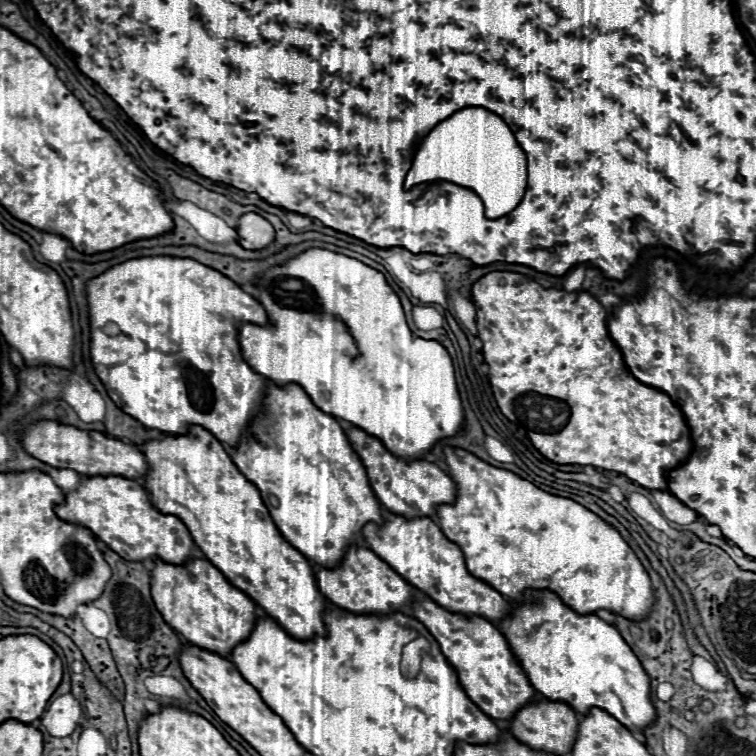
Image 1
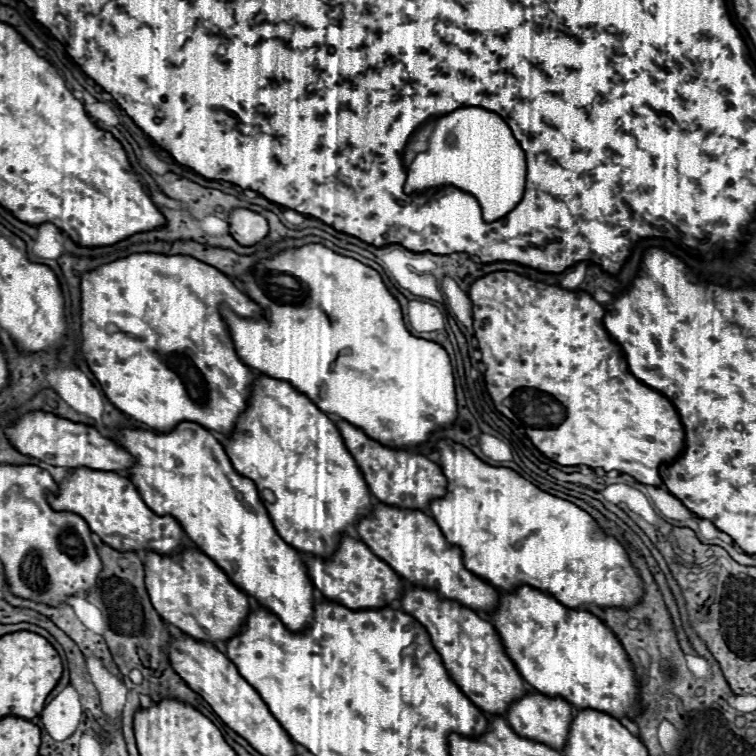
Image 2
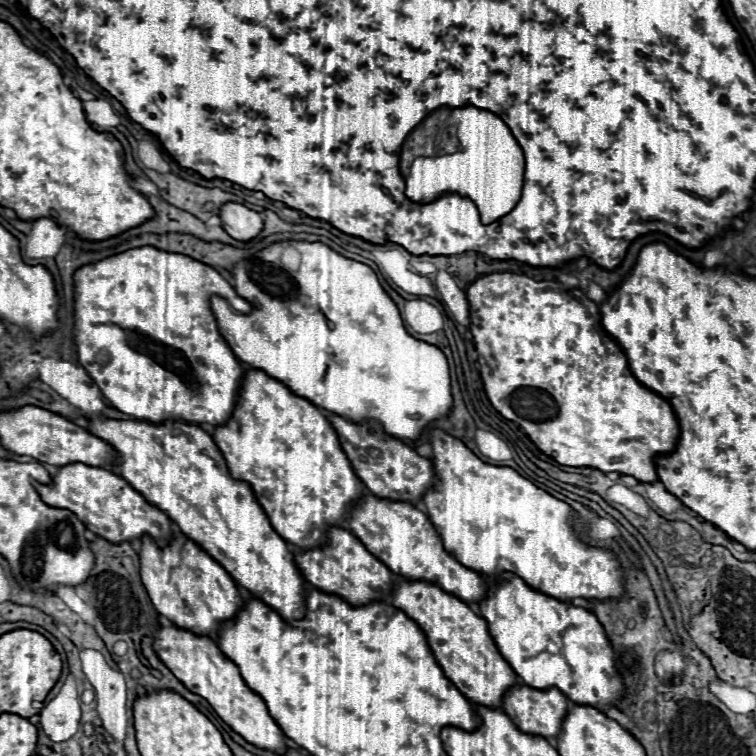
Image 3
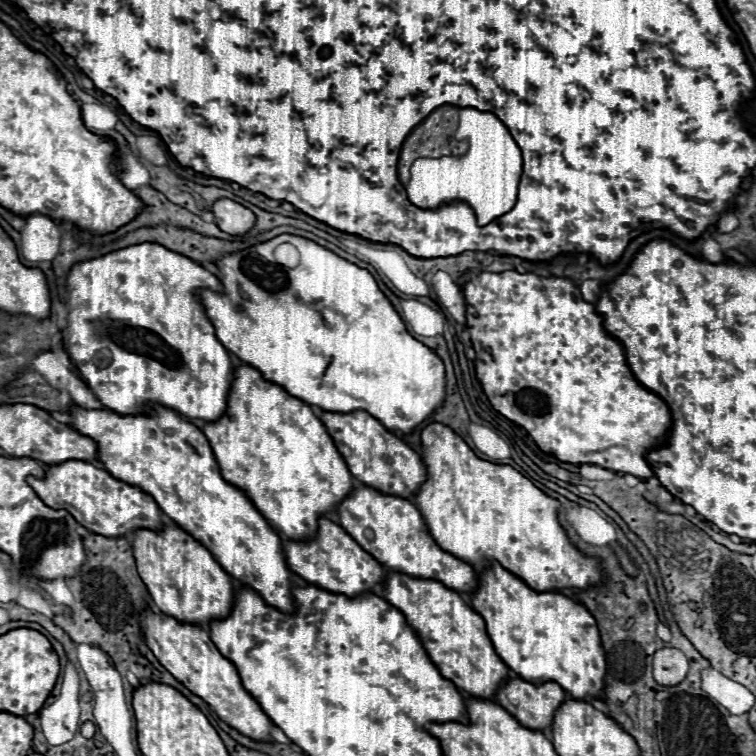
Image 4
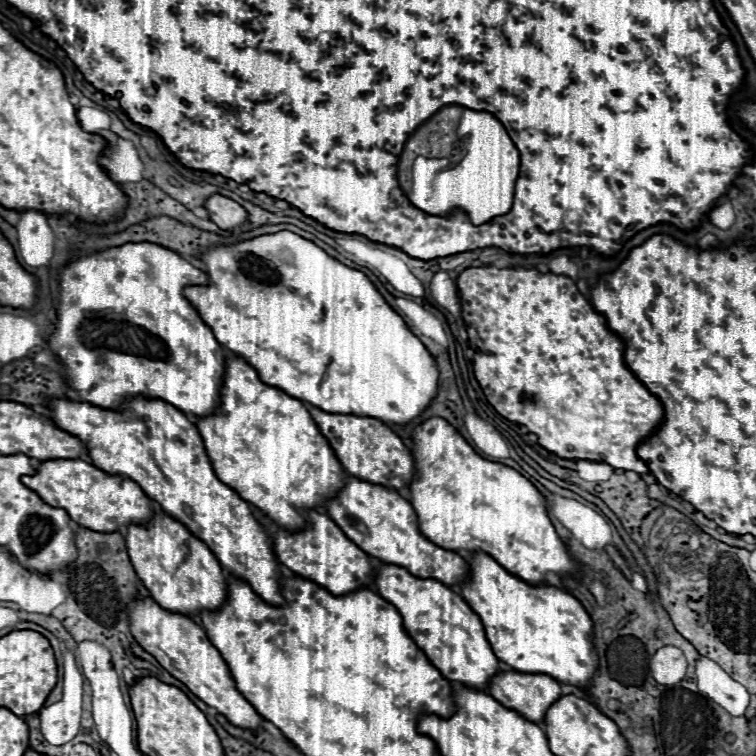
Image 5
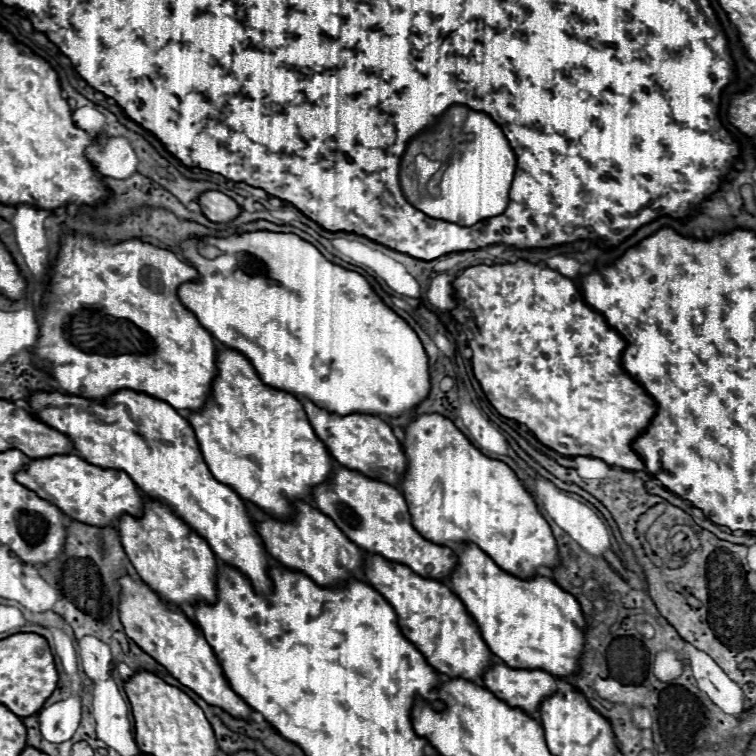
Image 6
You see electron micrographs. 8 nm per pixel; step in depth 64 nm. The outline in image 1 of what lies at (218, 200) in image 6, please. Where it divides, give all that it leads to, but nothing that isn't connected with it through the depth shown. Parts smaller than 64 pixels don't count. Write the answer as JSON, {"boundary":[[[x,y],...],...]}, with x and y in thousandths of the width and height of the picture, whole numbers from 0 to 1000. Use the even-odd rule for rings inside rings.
{"boundary":[[[328,280],[315,294],[315,320],[325,331],[347,331],[365,315],[365,304],[347,286]]]}

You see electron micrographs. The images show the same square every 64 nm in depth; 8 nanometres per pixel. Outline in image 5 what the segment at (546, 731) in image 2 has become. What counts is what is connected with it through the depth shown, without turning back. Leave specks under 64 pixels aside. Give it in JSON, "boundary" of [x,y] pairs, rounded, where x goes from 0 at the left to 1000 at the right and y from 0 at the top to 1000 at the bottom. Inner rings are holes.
{"boundary":[[[661,889],[648,899],[648,921],[664,934],[685,942],[698,955],[714,958],[725,937],[743,921],[741,905],[720,892]]]}

